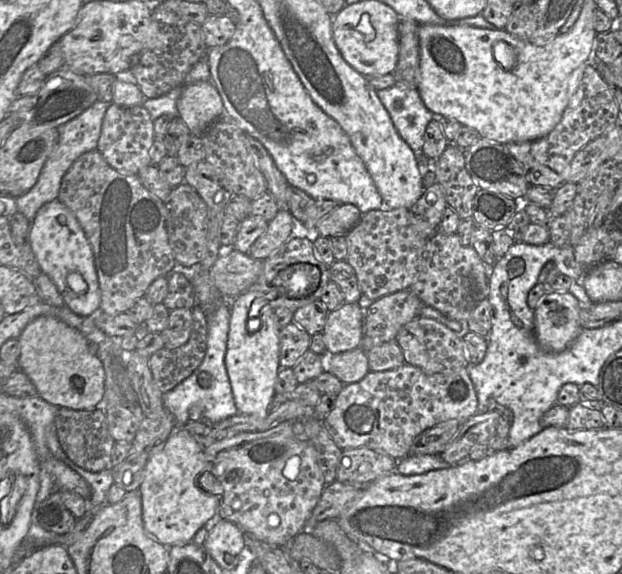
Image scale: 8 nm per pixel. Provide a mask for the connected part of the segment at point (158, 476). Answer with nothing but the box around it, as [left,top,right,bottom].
[138,428,221,545]

